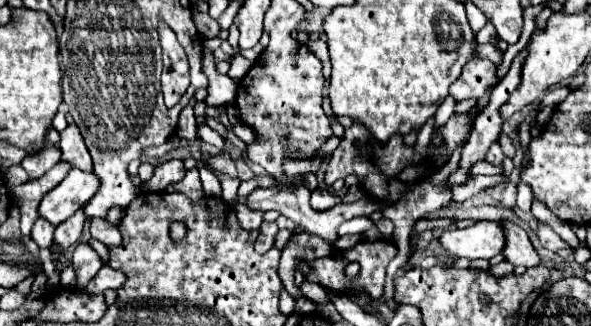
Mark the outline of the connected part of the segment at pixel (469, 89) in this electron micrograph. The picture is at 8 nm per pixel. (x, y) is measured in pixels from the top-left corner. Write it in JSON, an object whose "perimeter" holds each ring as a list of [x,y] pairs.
{"perimeter":[[[476,58],[462,68],[462,74],[450,86],[450,96],[454,96],[456,102],[464,98],[482,98],[486,88],[496,82],[496,66],[490,60]]]}

